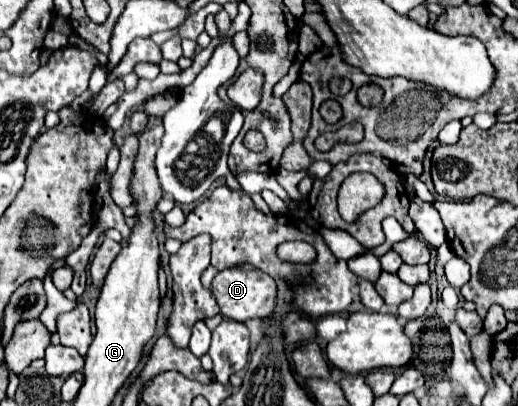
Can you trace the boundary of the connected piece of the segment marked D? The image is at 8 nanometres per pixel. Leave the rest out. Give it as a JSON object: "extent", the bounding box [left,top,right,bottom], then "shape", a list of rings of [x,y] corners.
{"extent":[212,264,276,322],"shape":[[[250,264],[218,272],[216,278],[212,280],[212,294],[222,310],[222,316],[238,322],[246,322],[250,318],[268,320],[272,318],[276,308],[276,282],[268,274],[260,272]]]}

